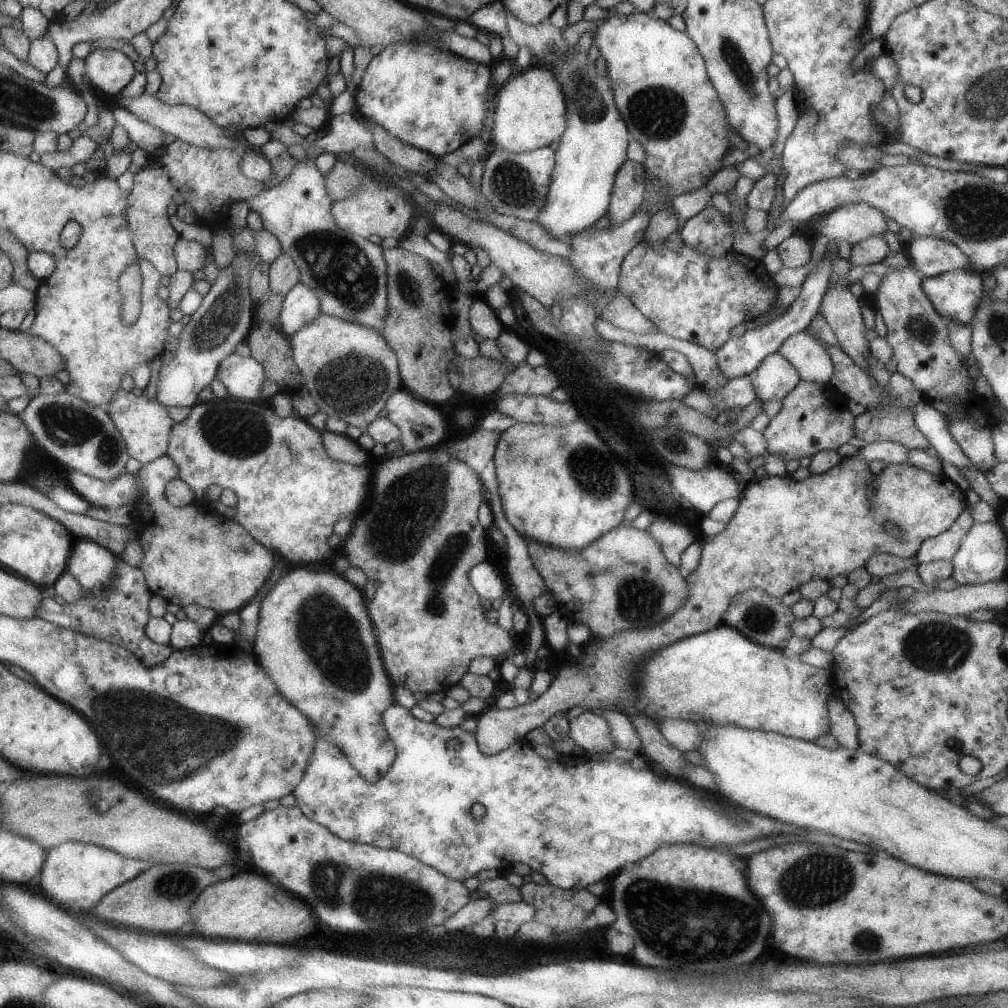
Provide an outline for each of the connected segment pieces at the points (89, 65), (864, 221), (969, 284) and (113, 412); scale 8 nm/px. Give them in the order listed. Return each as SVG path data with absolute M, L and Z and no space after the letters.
M93 49L84 58L86 81L109 96L118 96L136 73L132 60L121 51L113 49Z
M863 203L848 204L836 208L826 215L814 218L809 223L813 226L814 236L823 235L835 241L845 241L850 245L874 236L882 236L883 232L888 230L886 216L880 210Z
M973 269L926 277L920 285L939 316L963 324L970 324L985 293L982 273Z
M121 388L112 396L109 404L107 414L123 438L131 458L144 465L166 454L170 430L174 423L166 406L157 400L147 399L138 391L127 392Z

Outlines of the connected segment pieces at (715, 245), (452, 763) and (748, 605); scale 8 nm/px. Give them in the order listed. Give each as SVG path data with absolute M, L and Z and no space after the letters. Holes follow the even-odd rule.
M711 204L685 221L680 229L681 240L694 249L718 255L732 250L734 233L731 220Z
M395 702L391 704L391 706L388 706L383 713L381 713L381 722L382 725L385 727L385 730L388 732L389 738L393 741L396 757L394 758L393 764L389 767L389 770L376 783L372 783L370 785L364 778L361 778L360 775L354 770L354 768L348 763L348 760L344 757L344 755L338 749L333 747L330 743L327 743L319 734L317 734L316 744L314 745L314 751L312 752L312 756L310 757L308 765L305 767L303 776L301 777L301 782L299 782L299 784L291 792L291 794L295 797L296 805L299 807L299 810L305 815L305 818L311 819L313 822L316 822L321 826L324 826L326 829L329 829L336 837L342 838L344 841L353 841L354 843L363 843L366 845L377 846L377 848L383 850L398 850L399 852L405 853L406 855L412 856L413 858L420 860L423 864L426 864L427 866L433 867L435 870L438 870L441 874L444 874L445 876L447 876L447 878L450 878L454 881L462 882L463 880L465 880L465 878L475 876L479 871L484 871L488 869L498 870L508 868L511 864L515 864L515 862L522 862L523 864L527 864L531 871L538 872L540 875L542 875L543 879L547 880L547 882L550 885L553 885L554 887L563 890L584 889L585 886L589 886L589 884L593 884L594 882L603 882L605 879L607 879L607 876L611 876L611 874L615 875L619 870L621 870L623 864L627 864L627 862L637 862L637 860L645 858L648 854L651 854L656 848L659 848L661 844L665 844L665 842L667 842L667 844L675 844L675 842L677 842L677 844L679 844L679 842L693 842L693 844L699 844L699 846L707 846L707 848L709 848L709 846L719 846L719 848L721 849L726 849L730 844L745 843L755 838L763 838L766 836L778 835L781 833L802 835L805 834L805 832L807 832L804 829L799 829L796 826L787 825L784 822L751 811L746 811L745 809L741 809L740 807L737 807L733 804L729 804L729 802L727 802L725 799L713 800L713 798L707 798L707 796L705 796L705 794L703 794L701 790L695 790L695 788L693 788L693 786L691 786L689 782L685 782L677 778L669 778L667 775L662 774L651 765L648 765L645 769L635 770L631 769L631 766L629 766L629 762L627 761L622 762L617 759L608 759L605 762L595 762L590 761L586 758L582 758L575 761L571 760L566 755L559 755L557 759L548 761L543 757L537 756L537 754L534 753L533 747L525 741L521 743L513 743L512 745L509 745L507 748L504 748L503 750L500 750L499 752L496 752L495 754L489 756L483 754L478 749L473 733L463 731L459 727L451 727L450 729L446 729L445 727L437 726L432 720L430 720L428 723L417 720L414 716L411 716L409 709L406 709L405 707L402 707L400 704L397 704ZM475 802L482 804L483 808L485 808L486 810L485 816L483 816L483 820L473 820L473 816L471 816L471 813L469 813L469 809L471 808L471 806L473 806L473 804L475 804Z
M761 589L737 593L732 598L722 618L724 624L732 626L753 642L780 651L786 647L787 640L792 636L789 623L793 622L793 619L794 616L790 607L781 603L780 599L765 594Z

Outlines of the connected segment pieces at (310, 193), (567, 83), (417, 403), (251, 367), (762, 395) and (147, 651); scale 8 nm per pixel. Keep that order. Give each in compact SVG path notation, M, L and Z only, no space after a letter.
M354 104L348 111L331 118L327 134L319 135L319 138L310 144L312 150L305 151L308 156L306 163L296 162L294 171L289 176L282 178L273 186L265 187L259 194L245 200L245 203L248 210L253 210L255 214L259 215L262 228L275 236L282 252L293 260L299 271L298 282L303 283L315 293L321 313L369 327L382 334L385 317L388 313L388 300L386 299L386 264L381 245L371 243L362 236L341 230L335 224L330 211L332 200L327 194L324 176L313 164L314 159L323 151L351 153L358 146L369 150L375 148L372 132L364 125L363 119L352 115L353 110L355 110Z
M571 52L568 57L557 64L551 71L559 81L566 104L565 132L557 141L558 147L554 152L555 164L551 171L549 186L547 187L545 202L538 210L535 221L551 238L561 242L570 242L570 238L582 230L593 227L595 222L606 214L612 186L619 167L627 160L625 149L631 140L625 122L613 102L613 93L606 76L599 76L595 72L594 62L590 63L586 53Z
M403 387L395 389L389 395L384 408L387 411L386 417L398 428L398 441L401 444L400 453L402 454L433 449L439 446L443 442L445 429L448 424L451 424L443 420L443 416L439 414L436 406L418 399Z
M234 352L228 354L217 365L216 378L226 388L229 398L261 402L264 370L253 357L243 358Z
M771 353L750 374L756 399L780 401L801 380L797 371L779 353Z
M119 557L116 560L116 574L103 593L92 599L82 596L76 603L64 605L59 605L53 598L42 598L36 606L34 616L54 625L69 627L96 639L118 644L131 651L143 666L152 667L163 662L173 648L170 645L152 643L144 633L145 620L149 617L147 601L151 595L140 569L127 565Z

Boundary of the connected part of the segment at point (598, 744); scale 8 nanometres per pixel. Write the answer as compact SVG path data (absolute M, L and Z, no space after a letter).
M584 710L568 722L568 736L586 753L608 753L614 740L607 721L594 712Z

